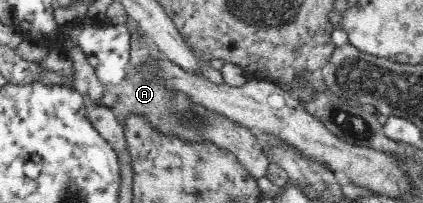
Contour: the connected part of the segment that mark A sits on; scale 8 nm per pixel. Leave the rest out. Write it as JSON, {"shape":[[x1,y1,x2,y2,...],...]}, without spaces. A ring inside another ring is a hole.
{"shape":[[128,17,124,23,129,29,131,40,130,65,123,80,122,85,116,92,118,100,111,106,114,118,124,131,126,120,130,116,141,116,161,136,177,136,180,140,192,142,209,142,215,144,222,150,231,152,240,166,254,180,262,178,267,173,270,160,263,152,263,147,256,138,256,132,248,127,242,126,236,121,232,121,220,112,209,110,197,104,192,97,182,93,180,89,168,87,159,66,159,50,154,51,154,46,150,46,147,35,144,34,137,23]]}

